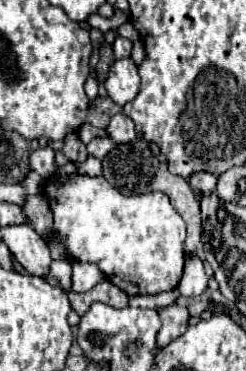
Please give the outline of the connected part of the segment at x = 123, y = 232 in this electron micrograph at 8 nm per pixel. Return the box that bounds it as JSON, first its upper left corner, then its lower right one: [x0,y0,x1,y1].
[44,174,186,296]

